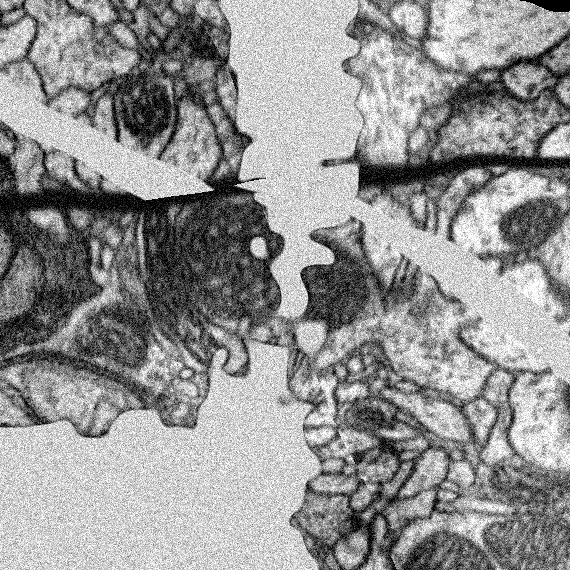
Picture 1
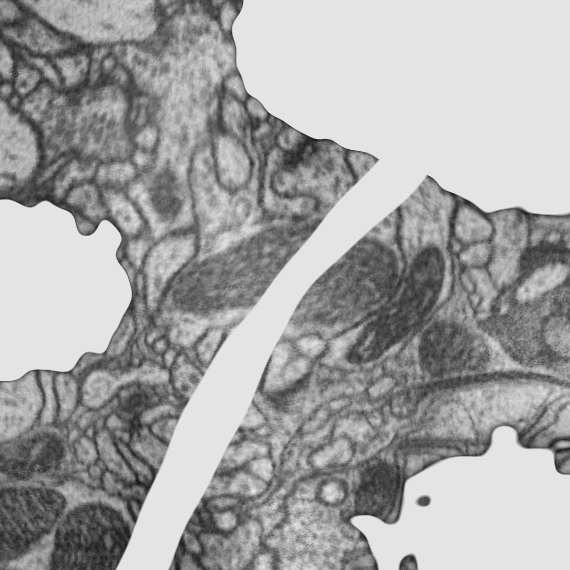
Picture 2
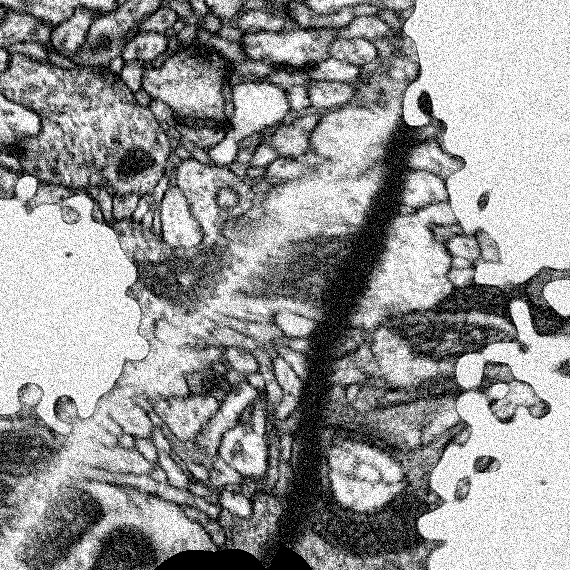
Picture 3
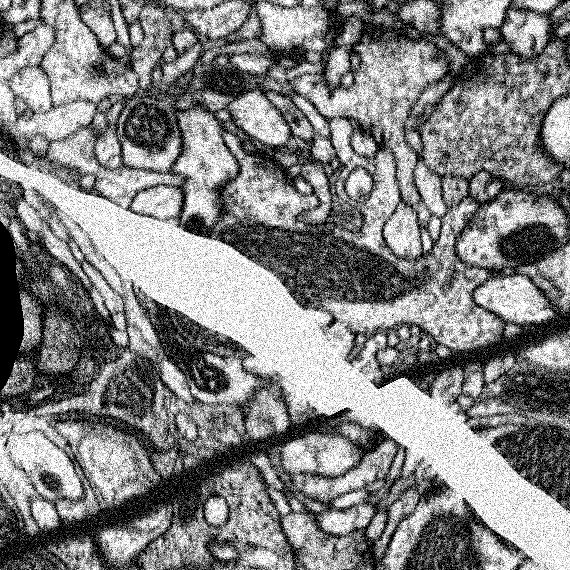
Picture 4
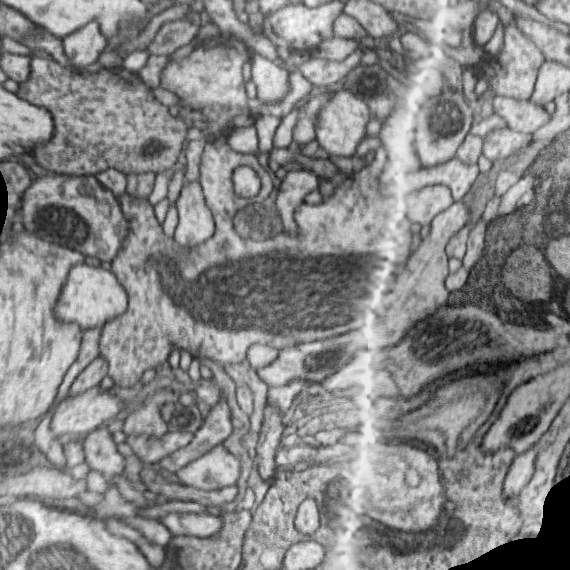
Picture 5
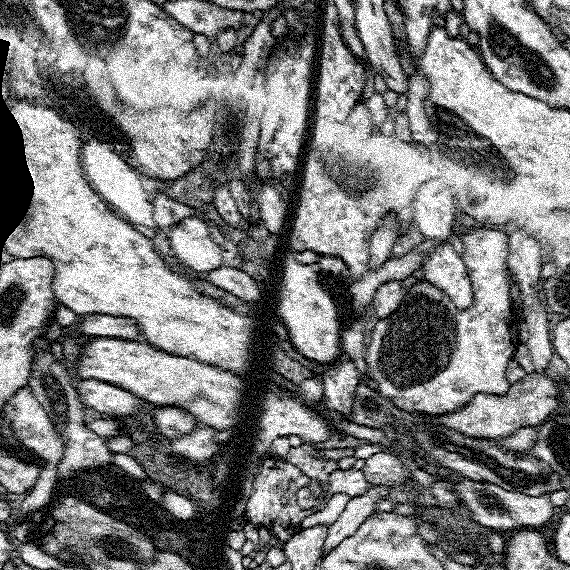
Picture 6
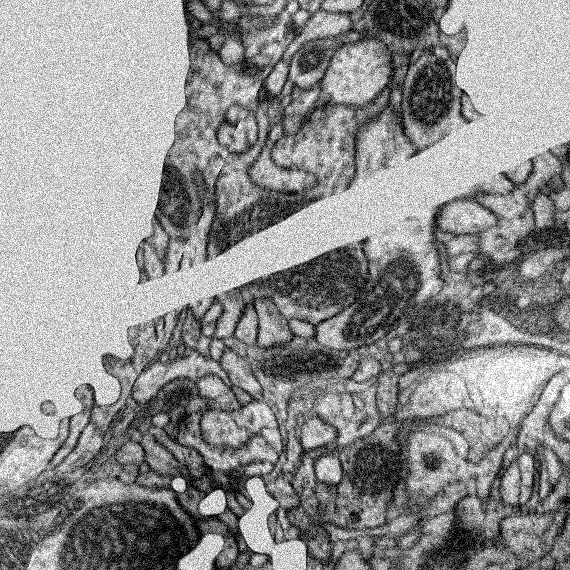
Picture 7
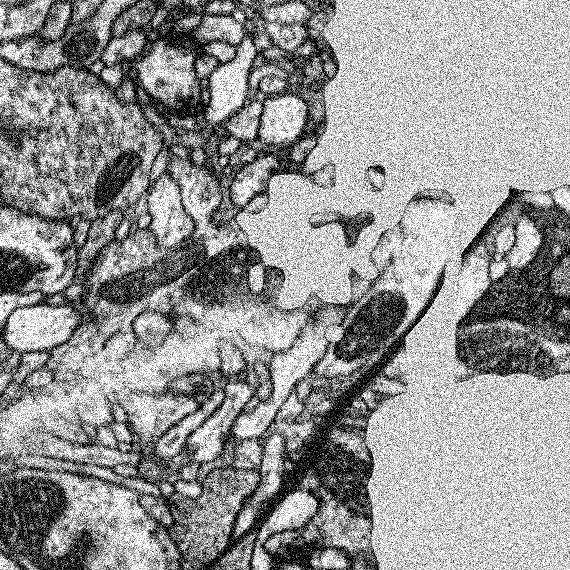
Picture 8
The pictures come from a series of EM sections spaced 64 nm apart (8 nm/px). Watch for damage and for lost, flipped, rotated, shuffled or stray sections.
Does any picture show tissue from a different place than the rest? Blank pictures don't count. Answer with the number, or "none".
6

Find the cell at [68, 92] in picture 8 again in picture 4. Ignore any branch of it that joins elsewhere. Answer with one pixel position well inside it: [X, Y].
[492, 115]

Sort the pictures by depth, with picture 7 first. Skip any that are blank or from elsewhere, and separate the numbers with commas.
7, 2, 1, 4, 5, 3, 8

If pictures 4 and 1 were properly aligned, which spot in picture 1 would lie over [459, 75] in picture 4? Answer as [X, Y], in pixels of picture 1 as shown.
[456, 100]

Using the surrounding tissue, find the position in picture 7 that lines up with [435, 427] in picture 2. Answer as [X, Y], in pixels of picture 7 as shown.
[430, 410]

